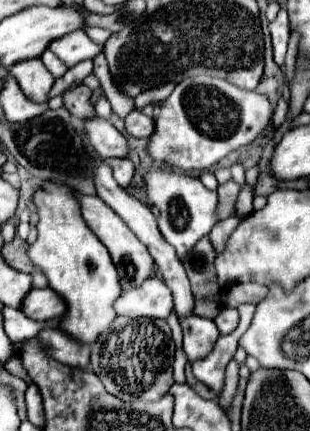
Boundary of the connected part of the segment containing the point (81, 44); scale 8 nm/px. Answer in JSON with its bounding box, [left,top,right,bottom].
[49,30,103,68]

